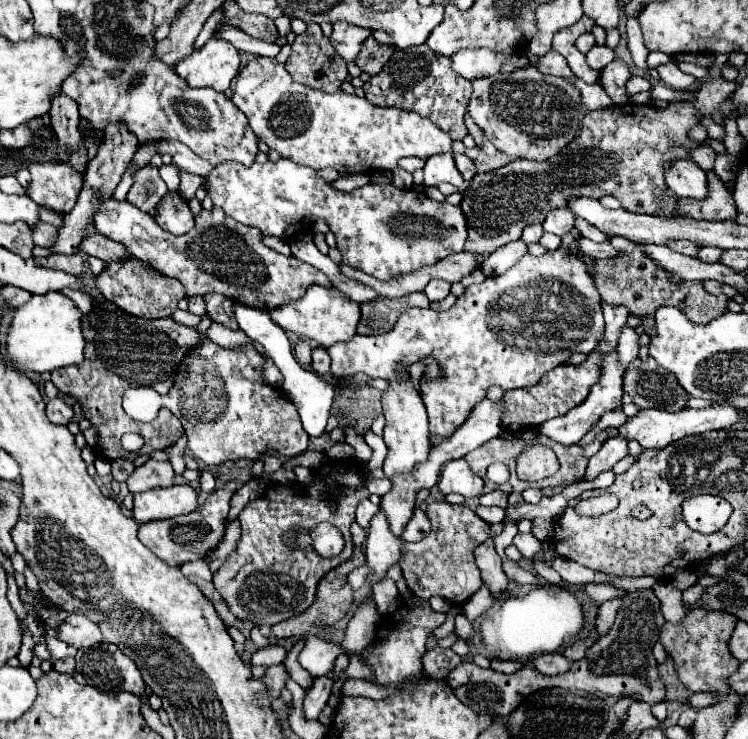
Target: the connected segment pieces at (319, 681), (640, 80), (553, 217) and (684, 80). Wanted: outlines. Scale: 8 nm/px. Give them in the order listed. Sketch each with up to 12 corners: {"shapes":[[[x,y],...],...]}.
{"shapes":[[[334,669],[314,677],[304,697],[306,719],[318,719],[332,695]],[[630,77],[628,93],[648,91],[650,81],[644,77]],[[568,207],[550,211],[542,225],[546,233],[562,237],[572,229]],[[672,63],[658,65],[660,81],[684,91],[696,85],[692,75]]]}

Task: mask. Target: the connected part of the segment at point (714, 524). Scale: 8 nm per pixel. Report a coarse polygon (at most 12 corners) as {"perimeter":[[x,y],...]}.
{"perimeter":[[722,497],[684,501],[684,521],[698,533],[720,531],[732,513]]}

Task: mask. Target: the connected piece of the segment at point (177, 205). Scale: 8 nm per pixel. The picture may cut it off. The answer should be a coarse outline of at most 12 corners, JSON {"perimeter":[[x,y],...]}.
{"perimeter":[[168,191],[154,211],[154,221],[172,235],[194,225],[188,201]]}

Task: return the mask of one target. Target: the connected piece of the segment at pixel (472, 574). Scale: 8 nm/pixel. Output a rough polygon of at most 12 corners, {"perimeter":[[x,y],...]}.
{"perimeter":[[432,503],[432,531],[404,543],[412,595],[462,605],[482,587],[474,549],[490,525]]}

